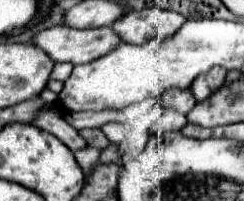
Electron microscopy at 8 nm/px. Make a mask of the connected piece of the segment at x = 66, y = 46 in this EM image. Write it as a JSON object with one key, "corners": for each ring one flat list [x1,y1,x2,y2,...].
{"corners":[[65,25,49,27,33,35,31,45,43,49,53,63,89,63,111,49,115,49,121,39,111,33,113,29,109,27,99,27,99,29,71,29]]}

